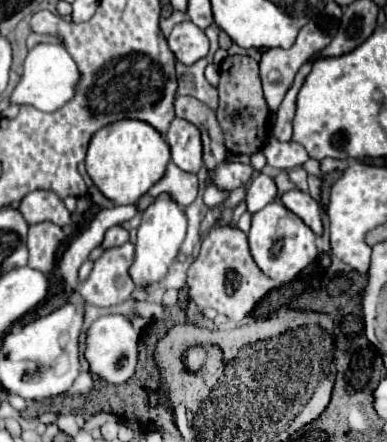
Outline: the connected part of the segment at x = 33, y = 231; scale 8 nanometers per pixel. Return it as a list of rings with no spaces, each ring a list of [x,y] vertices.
[[[40,222],[30,226],[28,230],[28,266],[36,268],[44,274],[50,274],[56,262],[56,252],[60,244],[66,240],[66,234],[60,226],[52,222]]]

